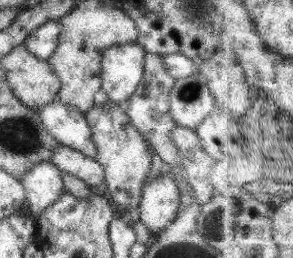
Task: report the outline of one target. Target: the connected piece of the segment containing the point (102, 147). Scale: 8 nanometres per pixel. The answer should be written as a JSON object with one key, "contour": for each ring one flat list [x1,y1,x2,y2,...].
{"contour":[[104,102,94,105,84,113,90,126,97,154,95,160,102,166,105,174,109,201,116,210,116,217,127,219,130,223,139,219,138,205,141,201,142,187,152,165,152,150,143,135,130,123,124,105]]}

